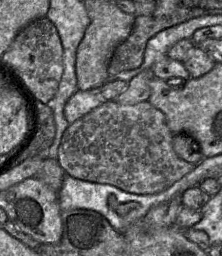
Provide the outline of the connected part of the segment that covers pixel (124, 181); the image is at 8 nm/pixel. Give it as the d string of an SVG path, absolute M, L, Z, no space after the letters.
M149 100L134 105L106 101L67 127L57 160L65 173L74 178L109 184L132 194L156 194L172 186L197 165L176 155L173 136L164 113Z

